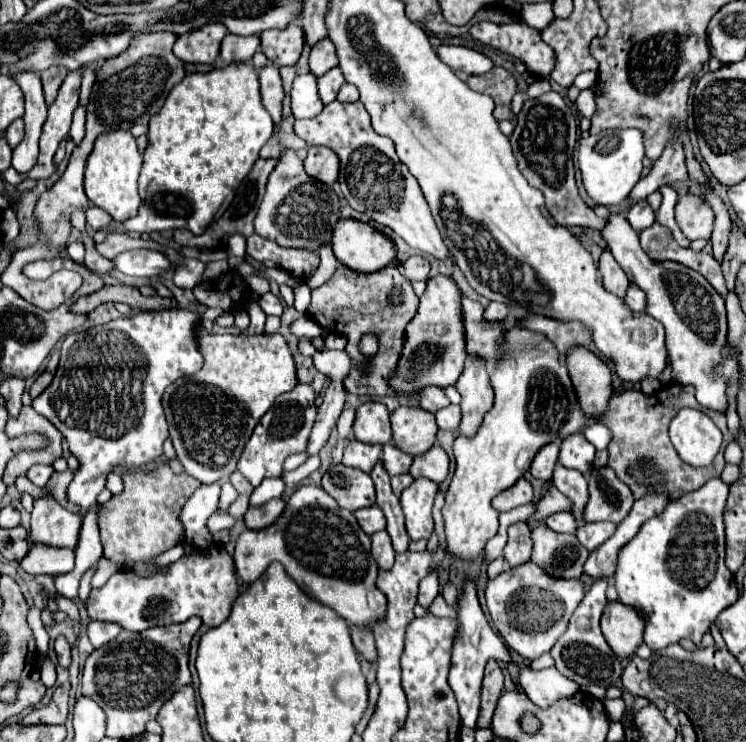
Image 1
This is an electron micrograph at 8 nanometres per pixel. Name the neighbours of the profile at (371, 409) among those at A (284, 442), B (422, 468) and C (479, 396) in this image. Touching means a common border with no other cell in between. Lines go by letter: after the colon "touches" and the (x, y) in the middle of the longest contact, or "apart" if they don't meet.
A: apart
B: apart
C: apart

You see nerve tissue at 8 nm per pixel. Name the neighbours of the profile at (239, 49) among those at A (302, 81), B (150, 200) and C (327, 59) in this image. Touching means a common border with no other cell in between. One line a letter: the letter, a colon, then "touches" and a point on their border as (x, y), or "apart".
A: apart
B: touches (235, 61)
C: apart

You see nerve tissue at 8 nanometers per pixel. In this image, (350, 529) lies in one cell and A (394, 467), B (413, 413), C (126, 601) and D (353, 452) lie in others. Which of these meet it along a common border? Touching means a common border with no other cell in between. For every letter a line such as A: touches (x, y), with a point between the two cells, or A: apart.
A: apart
B: apart
C: touches (234, 566)
D: apart

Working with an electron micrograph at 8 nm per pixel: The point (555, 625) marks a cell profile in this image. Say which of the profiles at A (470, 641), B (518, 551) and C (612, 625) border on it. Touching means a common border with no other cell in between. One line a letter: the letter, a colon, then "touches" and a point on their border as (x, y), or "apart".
A: touches (499, 635)
B: touches (518, 564)
C: apart

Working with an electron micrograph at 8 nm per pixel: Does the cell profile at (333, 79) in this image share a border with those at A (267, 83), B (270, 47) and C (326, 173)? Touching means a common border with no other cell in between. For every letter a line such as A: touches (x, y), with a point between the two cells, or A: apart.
A: apart
B: apart
C: apart

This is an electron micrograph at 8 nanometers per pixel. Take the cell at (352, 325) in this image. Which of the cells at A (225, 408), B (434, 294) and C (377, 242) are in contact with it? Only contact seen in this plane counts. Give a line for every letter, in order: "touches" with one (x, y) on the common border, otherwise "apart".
A: apart
B: touches (401, 350)
C: touches (363, 272)

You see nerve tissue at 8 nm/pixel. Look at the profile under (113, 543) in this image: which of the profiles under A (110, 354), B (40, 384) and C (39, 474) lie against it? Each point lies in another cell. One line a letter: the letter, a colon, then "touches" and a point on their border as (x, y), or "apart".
A: touches (132, 471)
B: apart
C: apart

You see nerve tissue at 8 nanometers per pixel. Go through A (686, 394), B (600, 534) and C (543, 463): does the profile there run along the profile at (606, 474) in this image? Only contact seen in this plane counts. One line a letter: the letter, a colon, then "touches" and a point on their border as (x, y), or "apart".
A: touches (622, 480)
B: touches (601, 520)
C: apart

